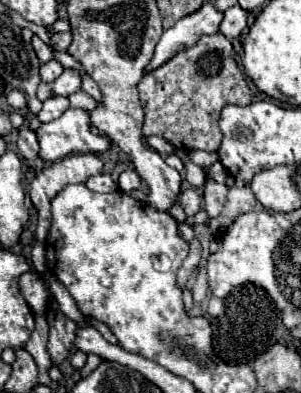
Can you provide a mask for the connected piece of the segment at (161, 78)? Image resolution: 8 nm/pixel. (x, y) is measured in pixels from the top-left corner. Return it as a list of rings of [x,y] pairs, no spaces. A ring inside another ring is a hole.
[[[217,32],[211,36],[203,36],[195,46],[177,52],[169,62],[165,62],[163,66],[145,74],[139,82],[139,100],[145,110],[145,124],[143,124],[145,136],[149,136],[149,134],[163,136],[175,148],[183,148],[183,150],[197,150],[199,148],[199,150],[207,150],[207,152],[217,152],[221,138],[223,138],[223,134],[219,132],[219,126],[217,126],[217,120],[219,120],[223,106],[225,104],[249,104],[251,90],[245,82],[243,72],[237,68],[235,52],[233,52],[229,38],[225,38],[221,32]],[[205,84],[213,86],[213,90],[209,94],[201,96],[199,92],[205,92],[205,90],[201,90],[201,88],[205,88]]]

